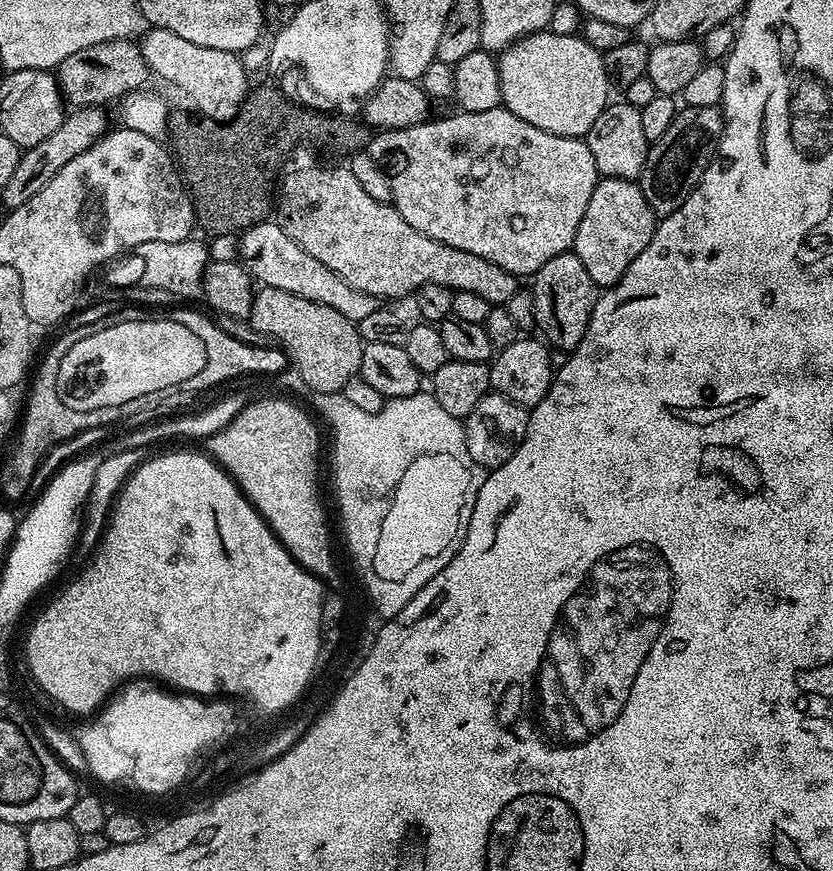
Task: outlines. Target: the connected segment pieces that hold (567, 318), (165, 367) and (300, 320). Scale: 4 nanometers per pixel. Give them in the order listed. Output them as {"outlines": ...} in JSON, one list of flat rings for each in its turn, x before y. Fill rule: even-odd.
{"outlines":[[[569,250,550,258,550,261,534,274,532,282,534,285,531,285,530,290,534,294,536,328,539,335,553,349,561,348,561,353,564,354,571,352,578,346,578,342,582,342,596,305,598,289,593,278,587,273,586,266,583,266,575,251]],[[123,324,107,327,106,330,93,334,90,338,83,338,74,342,70,350,64,352,55,365,56,393,62,398,66,406,75,412,90,413,99,408,120,407,124,402,133,401,144,394,151,394,154,390,166,389,170,386,179,386,193,378,202,366,210,364,204,348,201,347,201,338,194,331,186,332,184,328,176,328,176,324]],[[261,287,252,297,252,312,246,320,247,323,252,323,254,331,261,332,264,336,273,336,277,340,273,341,279,345,284,354,296,359,304,378,313,387,331,389,340,387,340,384,346,386,346,382,350,382,350,378,354,378,359,373,365,343,360,339,359,327,350,318,338,314,334,306,322,306,322,302,302,298,286,290]]]}

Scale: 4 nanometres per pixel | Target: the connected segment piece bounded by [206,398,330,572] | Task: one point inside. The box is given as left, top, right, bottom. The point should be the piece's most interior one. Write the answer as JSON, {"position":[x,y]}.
{"position":[271,450]}

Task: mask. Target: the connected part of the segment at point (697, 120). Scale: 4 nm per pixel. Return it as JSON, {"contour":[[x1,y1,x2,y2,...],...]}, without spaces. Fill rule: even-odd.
{"contour":[[684,106,677,111,674,122,670,122,666,134,649,147,644,168,638,181,646,202,657,217,669,216,696,189,702,174,708,169,716,147,720,145,724,129,724,114,719,107]]}

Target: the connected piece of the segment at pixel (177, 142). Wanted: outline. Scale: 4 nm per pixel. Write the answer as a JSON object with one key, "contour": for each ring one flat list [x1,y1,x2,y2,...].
{"contour":[[266,86,253,87,232,120,211,120,205,116,193,114,191,111,188,112,173,111,169,115,167,139,172,140,171,155,174,157,174,163,184,181,184,186,188,189,188,197,192,199,192,215,195,223,199,227,201,224,213,237,239,234,250,226,265,223,265,220,273,215,274,195,269,191,273,165,280,160,281,151,289,148,298,136,324,132,329,138,337,138,337,144,345,153,355,154,365,151,368,141,374,135,373,129,356,118,342,122,343,119,337,115,323,116,318,110,312,108,306,112,300,112,290,104,285,104,277,94,268,91]]}

